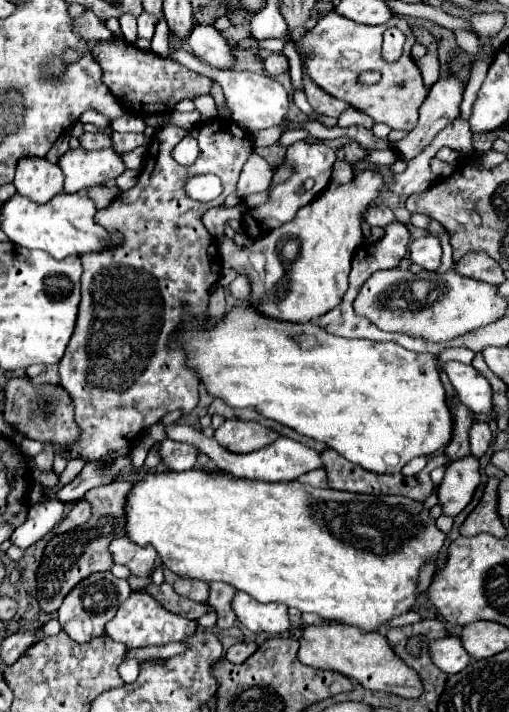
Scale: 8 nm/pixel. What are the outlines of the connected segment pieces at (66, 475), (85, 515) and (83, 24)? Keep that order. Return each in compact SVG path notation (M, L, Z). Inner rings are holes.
M69 460L67 462L67 468L63 470L63 474L59 476L59 484L53 488L53 490L57 490L57 488L61 488L61 486L65 486L65 484L69 484L69 482L73 482L73 478L81 472L81 468L85 466L85 462L83 460Z
M79 500L73 504L73 508L69 510L69 514L63 518L63 522L55 528L57 532L67 532L73 530L81 524L85 524L91 518L91 504L87 500Z
M85 12L81 18L75 20L75 28L79 30L79 34L85 38L85 40L111 40L113 34L105 28L105 24L95 18L91 12Z

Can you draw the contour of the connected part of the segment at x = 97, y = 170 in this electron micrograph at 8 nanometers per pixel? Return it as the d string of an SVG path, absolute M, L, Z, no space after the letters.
M79 146L75 150L67 150L57 164L65 174L65 194L85 192L91 186L117 178L125 170L123 160L111 148L85 150Z

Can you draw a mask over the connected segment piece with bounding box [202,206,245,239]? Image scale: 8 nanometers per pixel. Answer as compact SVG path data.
M233 206L233 208L213 208L213 210L207 210L203 214L203 224L205 225L207 232L214 236L216 239L223 234L223 224L231 218L237 218L241 220L245 216L245 212L241 210L241 206Z

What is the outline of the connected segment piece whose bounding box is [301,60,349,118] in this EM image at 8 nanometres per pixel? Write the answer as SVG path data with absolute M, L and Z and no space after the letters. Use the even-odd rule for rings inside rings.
M301 60L301 68L303 68L303 90L307 94L307 100L311 104L311 108L317 112L317 114L325 114L325 116L335 116L339 118L339 114L343 110L349 108L349 104L345 104L343 100L337 100L333 98L331 94L323 92L323 88L319 88L309 76L307 76L307 68L305 68L305 62Z

